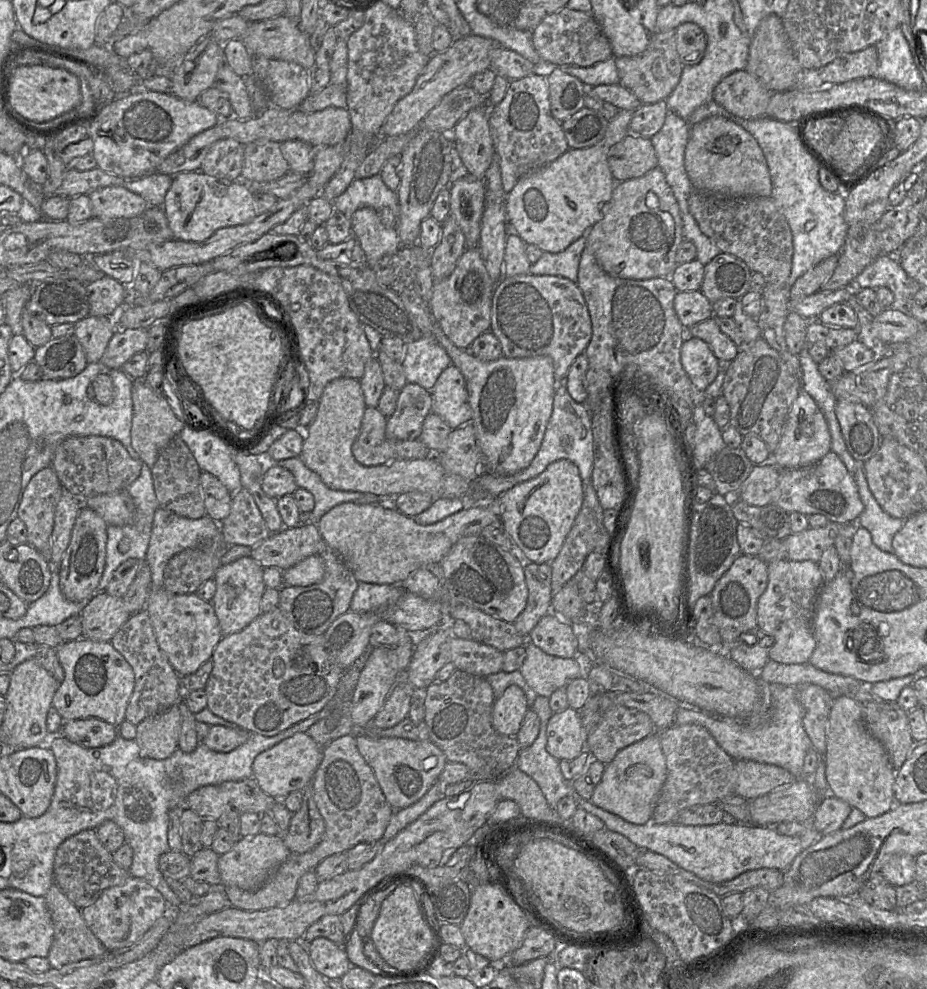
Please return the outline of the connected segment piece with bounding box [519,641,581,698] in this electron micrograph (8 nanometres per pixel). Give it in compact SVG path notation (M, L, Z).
M528 641L523 646L526 658L519 671L538 696L549 698L557 689L566 687L571 680L581 676L580 664L575 658L546 654Z

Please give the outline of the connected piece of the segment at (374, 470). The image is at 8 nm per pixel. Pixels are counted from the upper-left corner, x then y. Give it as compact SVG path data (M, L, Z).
M337 378L326 385L318 402L314 421L304 432L300 458L317 473L326 486L333 490L372 493L377 496L397 496L418 491L429 493L434 500L440 498L465 498L471 482L459 475L447 473L436 454L423 459L395 460L376 466L364 466L352 453L362 423L366 404L360 380Z

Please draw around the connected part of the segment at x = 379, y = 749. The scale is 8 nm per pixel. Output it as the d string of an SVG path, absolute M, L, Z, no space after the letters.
M362 734L355 740L359 753L373 770L387 802L394 810L407 808L419 801L439 779L447 763L443 751L430 740L372 738Z

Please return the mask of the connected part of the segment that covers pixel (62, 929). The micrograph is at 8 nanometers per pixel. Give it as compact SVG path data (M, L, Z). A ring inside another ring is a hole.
M53 884L45 895L46 905L51 915L54 936L47 957L51 968L58 969L65 965L104 955L108 950L87 926L82 912Z

